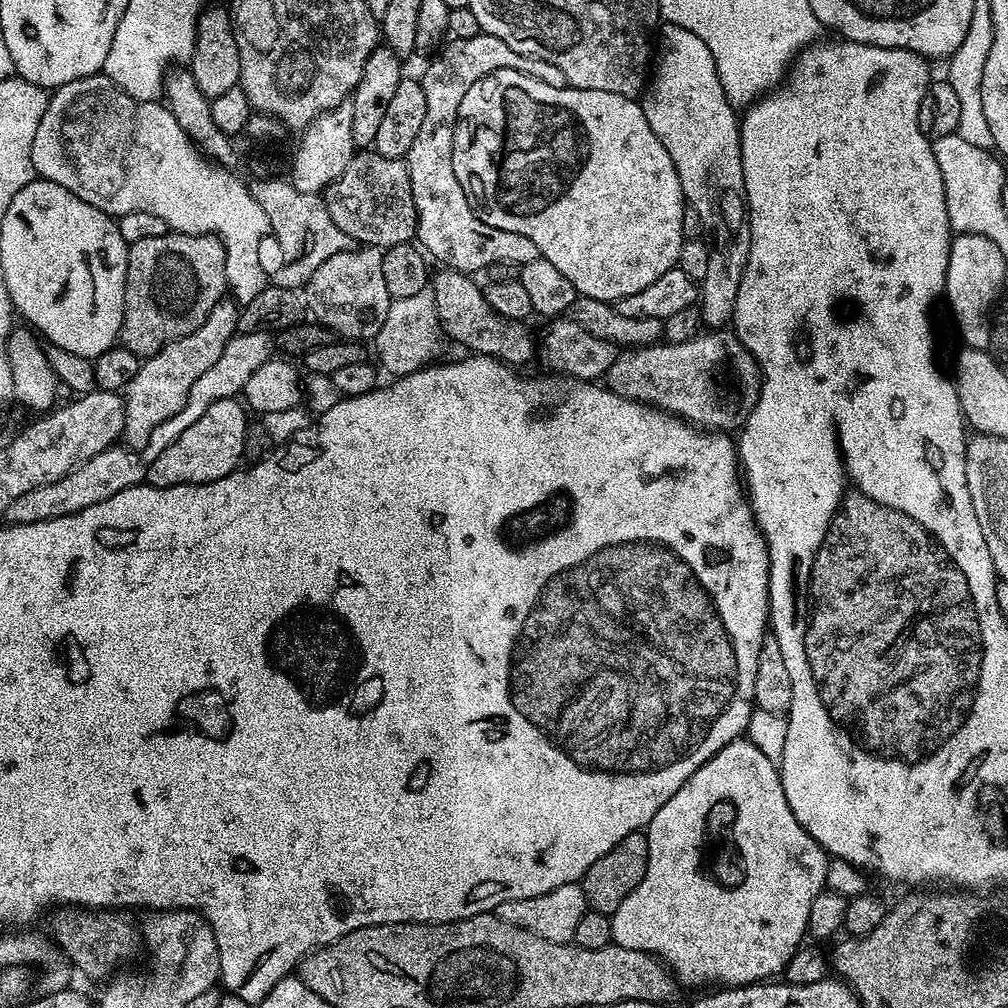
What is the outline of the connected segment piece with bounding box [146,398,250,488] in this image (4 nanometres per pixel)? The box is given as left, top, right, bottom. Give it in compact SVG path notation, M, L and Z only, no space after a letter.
M239 399L214 402L214 406L210 406L210 410L206 410L206 414L202 414L202 418L194 422L194 426L187 428L171 446L166 446L166 450L158 454L158 458L154 458L146 477L147 483L153 484L156 488L169 488L179 484L209 484L237 471L244 460L244 439L250 423L250 416L247 415L249 416L249 413Z

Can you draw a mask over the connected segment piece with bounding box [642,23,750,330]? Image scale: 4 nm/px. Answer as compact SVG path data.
M669 23L659 29L654 67L647 77L642 103L650 130L654 130L658 142L662 142L666 154L670 154L670 162L674 162L674 170L678 170L678 182L682 182L682 194L687 207L696 210L701 218L710 262L706 265L706 278L698 284L698 307L709 329L723 329L731 321L736 309L738 286L746 270L750 254L750 222L748 199L744 197L738 112L726 98L726 90L722 90L714 54L710 54L706 42L702 42L698 34L690 34L690 30L682 30L682 26Z

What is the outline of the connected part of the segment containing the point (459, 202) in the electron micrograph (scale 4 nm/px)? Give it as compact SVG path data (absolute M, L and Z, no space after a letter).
M483 34L465 40L452 40L445 43L436 54L422 75L426 90L426 118L406 157L410 188L413 190L414 206L417 207L415 239L419 247L433 261L436 259L440 266L465 274L477 274L491 264L519 266L530 262L538 255L530 238L522 238L522 234L510 234L510 230L486 226L486 222L478 219L468 204L462 186L458 186L458 178L454 178L454 126L458 118L458 106L462 106L466 90L470 90L474 82L494 70L518 70L518 74L538 78L546 82L546 86L559 88L569 87L566 74L562 74L562 70L550 62L542 62L538 58L518 54L518 50L510 50L502 38Z

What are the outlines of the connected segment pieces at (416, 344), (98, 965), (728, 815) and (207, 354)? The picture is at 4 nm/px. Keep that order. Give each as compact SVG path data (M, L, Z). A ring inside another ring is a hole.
M431 291L419 292L413 298L393 300L382 328L372 342L372 346L376 348L375 359L379 367L390 373L391 377L408 376L425 367L434 358L432 356L440 340L442 341L442 335L443 327L435 295Z
M60 906L51 913L51 939L64 951L67 963L92 980L107 981L123 960L132 960L142 952L142 928L124 910L97 910L79 906ZM109 975L109 976L108 976ZM108 976L108 977L107 977Z
M741 738L730 742L726 746L722 746L722 750L718 750L718 754L714 754L714 758L710 758L702 766L698 766L698 770L694 770L694 774L690 774L690 778L686 778L684 785L678 790L678 794L674 794L670 798L670 802L666 802L666 806L662 806L662 810L658 810L658 814L654 814L654 818L648 823L646 829L648 837L648 857L646 858L646 874L642 878L642 882L638 882L638 886L634 886L632 893L626 898L626 902L622 902L622 906L618 906L618 910L612 913L610 919L612 921L612 943L629 948L630 950L642 950L649 952L652 956L658 956L669 969L674 973L677 981L685 980L688 984L712 984L708 986L743 986L745 984L755 984L757 982L767 981L769 978L776 978L783 973L788 967L790 958L796 953L797 948L805 943L806 933L808 931L808 923L810 922L810 906L814 902L814 898L818 897L820 892L825 891L828 882L828 865L830 857L824 848L818 842L814 842L814 838L810 838L810 834L798 822L798 818L794 818L794 810L790 810L790 802L786 802L786 790L782 790L782 778L777 764L770 762L770 758L766 758L766 754L762 754L762 750L758 750L758 746L754 746L746 738Z
M231 298L222 299L216 303L214 310L210 310L206 322L202 322L198 330L162 346L158 354L147 357L141 363L138 374L134 374L134 378L122 393L123 439L131 447L141 448L150 438L150 434L154 434L154 430L162 426L162 422L166 422L166 418L174 418L174 414L178 414L178 410L186 406L190 386L194 386L194 382L198 382L198 378L202 378L202 374L206 374L206 370L210 370L210 366L214 366L214 362L222 358L222 350L226 350L233 336L237 335L239 327L240 308L236 301Z

